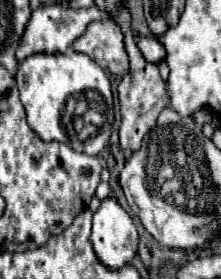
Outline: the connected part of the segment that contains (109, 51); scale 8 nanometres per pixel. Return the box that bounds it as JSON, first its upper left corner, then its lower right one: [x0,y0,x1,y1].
[72,19,128,75]

